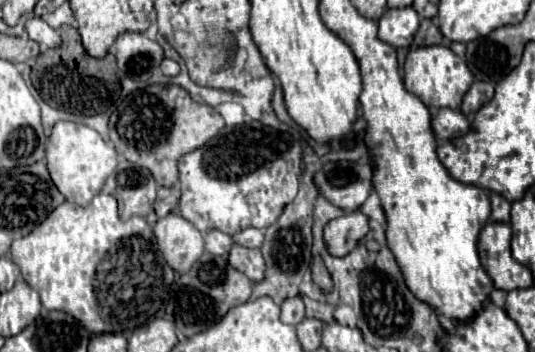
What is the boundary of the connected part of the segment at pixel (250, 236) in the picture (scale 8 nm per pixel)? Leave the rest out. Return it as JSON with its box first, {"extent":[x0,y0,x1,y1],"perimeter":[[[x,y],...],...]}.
{"extent":[234,227,264,247],"perimeter":[[[248,227],[240,233],[236,233],[234,237],[234,243],[240,243],[242,247],[260,247],[262,241],[264,241],[264,235],[260,229],[254,229],[254,227]]]}

